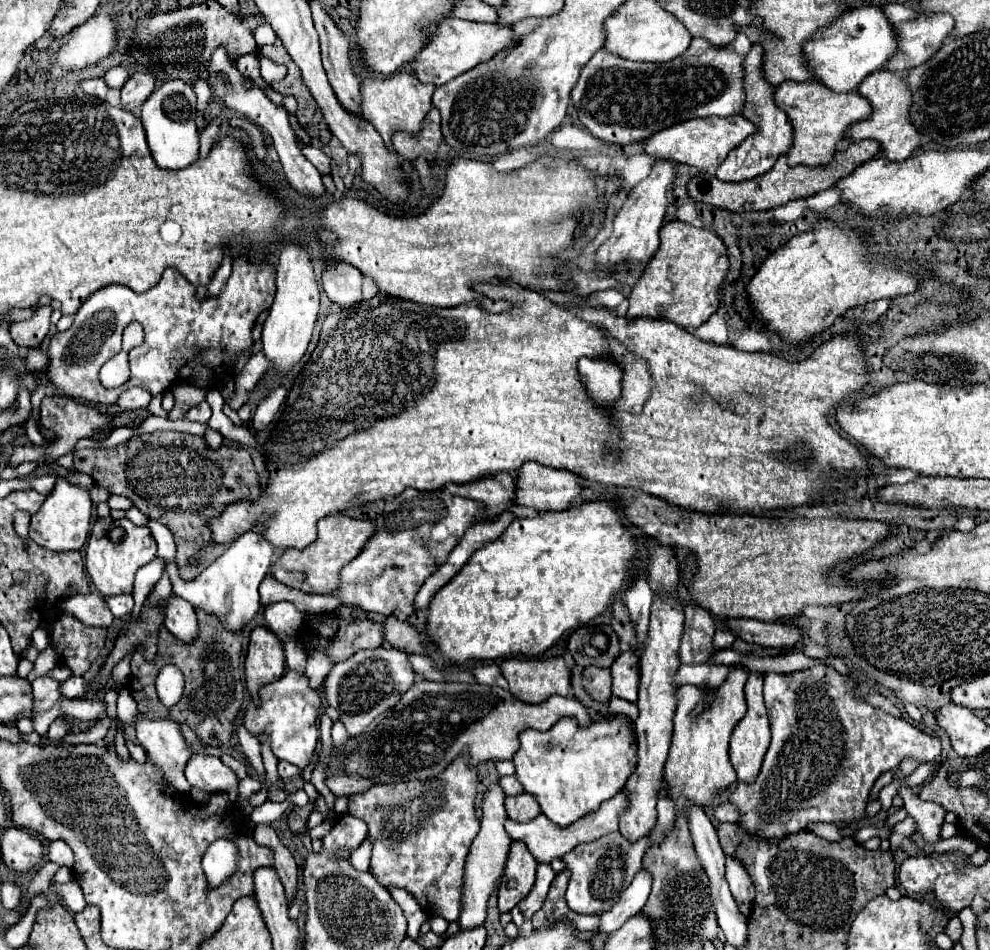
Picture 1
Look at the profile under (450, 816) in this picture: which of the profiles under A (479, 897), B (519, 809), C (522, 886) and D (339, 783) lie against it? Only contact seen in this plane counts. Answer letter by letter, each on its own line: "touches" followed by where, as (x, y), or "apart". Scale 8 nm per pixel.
A: touches (464, 868)
B: apart
C: apart
D: touches (361, 792)

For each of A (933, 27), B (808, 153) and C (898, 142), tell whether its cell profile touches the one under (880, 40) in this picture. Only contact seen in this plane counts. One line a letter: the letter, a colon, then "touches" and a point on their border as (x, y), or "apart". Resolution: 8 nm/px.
A: touches (897, 34)
B: touches (834, 90)
C: touches (867, 76)

